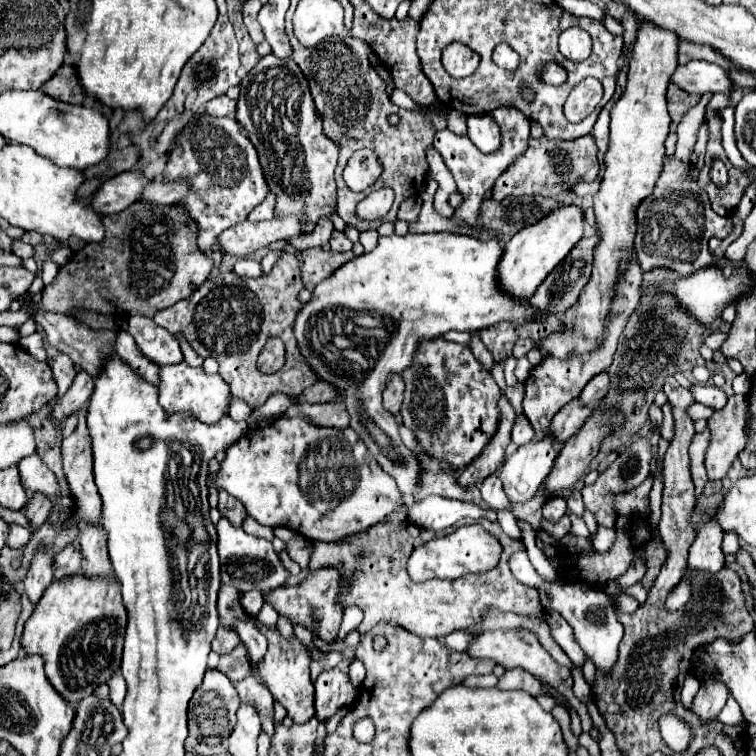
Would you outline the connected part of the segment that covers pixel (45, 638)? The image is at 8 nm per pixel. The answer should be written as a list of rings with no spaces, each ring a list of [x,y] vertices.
[[[73,574],[61,580],[53,580],[31,618],[25,624],[21,646],[27,654],[39,654],[45,658],[45,674],[49,682],[67,698],[67,702],[81,702],[85,696],[91,696],[99,684],[105,684],[115,670],[119,668],[123,654],[123,640],[127,628],[127,608],[121,598],[121,584],[115,576],[83,576]]]

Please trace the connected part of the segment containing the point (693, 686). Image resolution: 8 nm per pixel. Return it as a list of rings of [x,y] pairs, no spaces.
[[[687,674],[681,690],[681,699],[684,705],[687,707],[692,705],[694,697],[700,687],[701,683],[698,679],[692,674]]]

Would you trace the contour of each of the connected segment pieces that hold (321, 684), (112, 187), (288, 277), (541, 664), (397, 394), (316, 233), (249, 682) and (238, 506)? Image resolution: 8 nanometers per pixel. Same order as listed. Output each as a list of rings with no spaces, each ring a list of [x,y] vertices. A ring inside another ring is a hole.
[[[349,660],[325,670],[315,680],[315,710],[319,720],[331,718],[345,702],[353,702],[357,688],[349,680]]]
[[[137,170],[121,172],[103,182],[103,186],[93,196],[91,206],[97,210],[97,214],[123,212],[127,206],[135,204],[141,198],[147,184],[153,184],[153,180]]]
[[[285,252],[267,276],[239,278],[235,272],[219,274],[203,282],[191,298],[155,314],[153,320],[167,332],[181,332],[199,356],[213,356],[219,362],[219,376],[231,386],[231,394],[245,400],[251,408],[259,408],[275,392],[299,396],[319,380],[299,352],[293,332],[295,318],[303,308],[299,302],[303,288],[299,260]],[[269,338],[281,338],[285,344],[285,366],[275,376],[257,370],[257,358]]]
[[[493,630],[493,632],[483,632],[483,634],[479,634],[479,636],[473,638],[473,642],[471,642],[467,654],[475,656],[475,658],[489,658],[489,660],[495,660],[497,664],[505,664],[507,670],[509,670],[509,668],[515,668],[515,666],[521,666],[521,668],[525,668],[527,672],[531,672],[537,680],[551,684],[551,686],[553,686],[557,692],[561,692],[561,694],[569,700],[569,704],[577,710],[577,714],[579,714],[579,718],[581,718],[581,724],[583,724],[583,730],[589,732],[589,728],[591,728],[591,716],[589,716],[587,708],[573,696],[573,690],[571,690],[571,686],[573,686],[571,672],[569,672],[565,666],[559,666],[559,664],[547,654],[547,650],[543,650],[543,646],[539,644],[539,640],[537,640],[535,636],[531,636],[531,632],[525,632],[525,630],[509,630],[509,632],[507,632],[507,630],[505,630],[505,632],[503,632],[503,630]]]
[[[391,374],[387,380],[387,386],[383,390],[383,406],[387,410],[391,410],[391,414],[399,416],[399,408],[401,408],[401,400],[403,400],[403,380],[399,374]]]
[[[323,216],[323,218],[319,218],[319,222],[317,222],[317,226],[315,226],[313,232],[303,234],[301,238],[293,238],[293,240],[289,240],[289,242],[291,242],[291,246],[295,246],[295,248],[299,248],[299,250],[307,250],[307,248],[323,248],[323,246],[329,242],[331,234],[333,234],[331,218]]]
[[[245,678],[241,682],[235,682],[233,686],[235,686],[241,702],[253,704],[259,710],[263,730],[267,732],[269,738],[273,738],[275,726],[273,726],[273,696],[271,696],[271,692],[265,686],[261,686],[255,678]]]
[[[219,488],[219,504],[217,504],[217,508],[221,510],[221,516],[229,518],[231,524],[235,524],[235,526],[241,526],[245,514],[247,514],[245,506],[237,498],[227,494],[227,490],[223,490],[223,488]]]

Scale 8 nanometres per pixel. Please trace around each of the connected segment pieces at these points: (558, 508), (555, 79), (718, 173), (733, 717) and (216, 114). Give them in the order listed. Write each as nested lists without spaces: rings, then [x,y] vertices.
[[[553,496],[553,498],[547,498],[545,504],[543,504],[543,516],[549,520],[549,522],[557,522],[567,510],[567,504],[565,504],[565,498],[563,496]]]
[[[549,62],[547,66],[543,66],[539,70],[539,78],[545,82],[545,84],[553,84],[553,86],[559,86],[567,80],[567,70],[555,62]]]
[[[715,160],[713,168],[711,168],[711,180],[717,184],[717,186],[723,186],[727,182],[727,168],[723,166],[723,162]]]
[[[729,696],[729,700],[723,706],[723,710],[717,714],[717,720],[723,722],[723,724],[739,724],[743,720],[741,710],[739,710],[739,704],[735,704],[735,698],[733,696]]]
[[[227,96],[213,98],[211,102],[205,104],[205,114],[213,118],[221,118],[221,116],[235,118],[235,100],[229,100]]]

